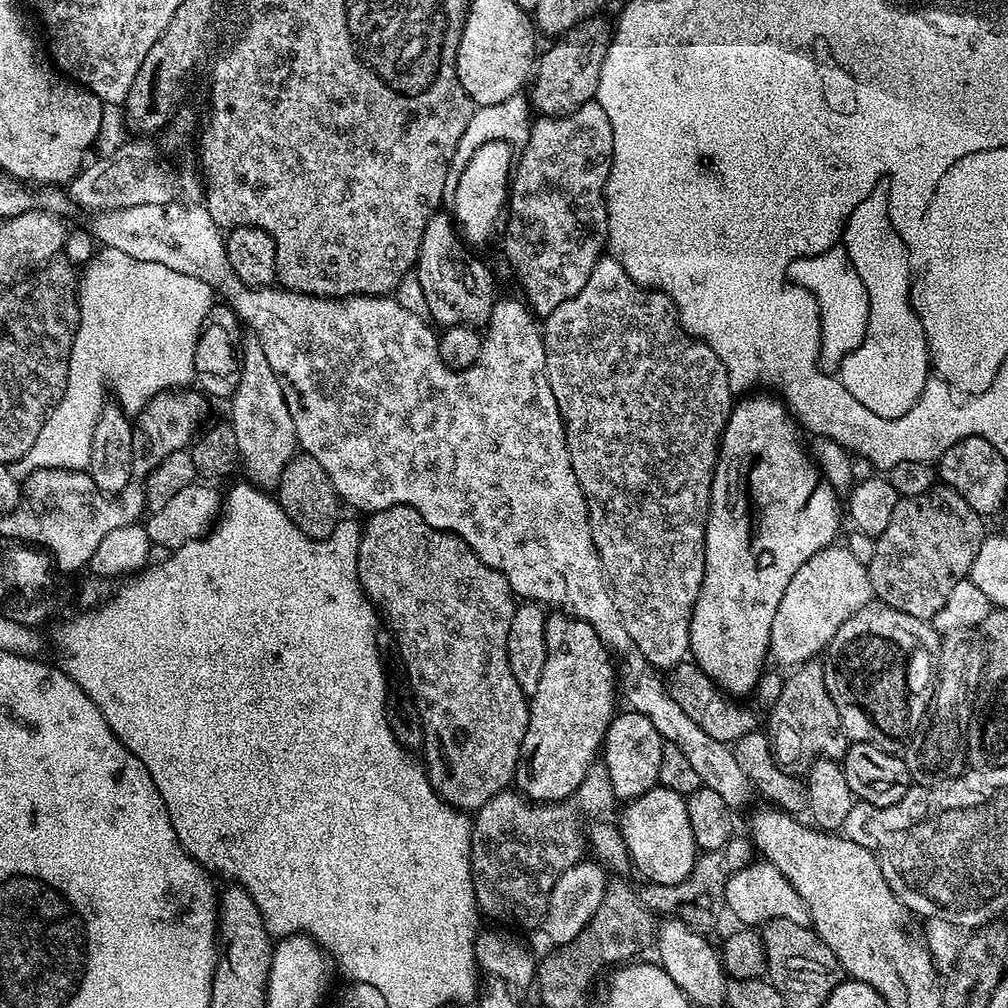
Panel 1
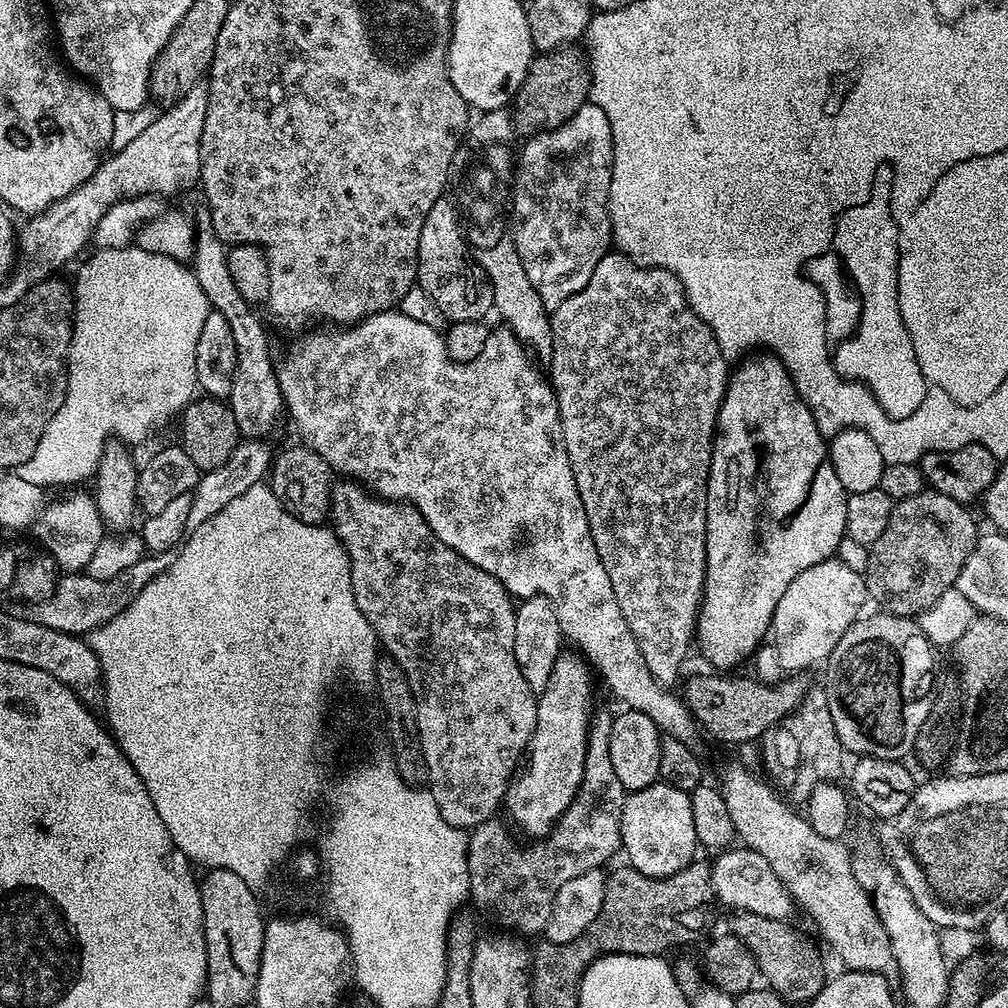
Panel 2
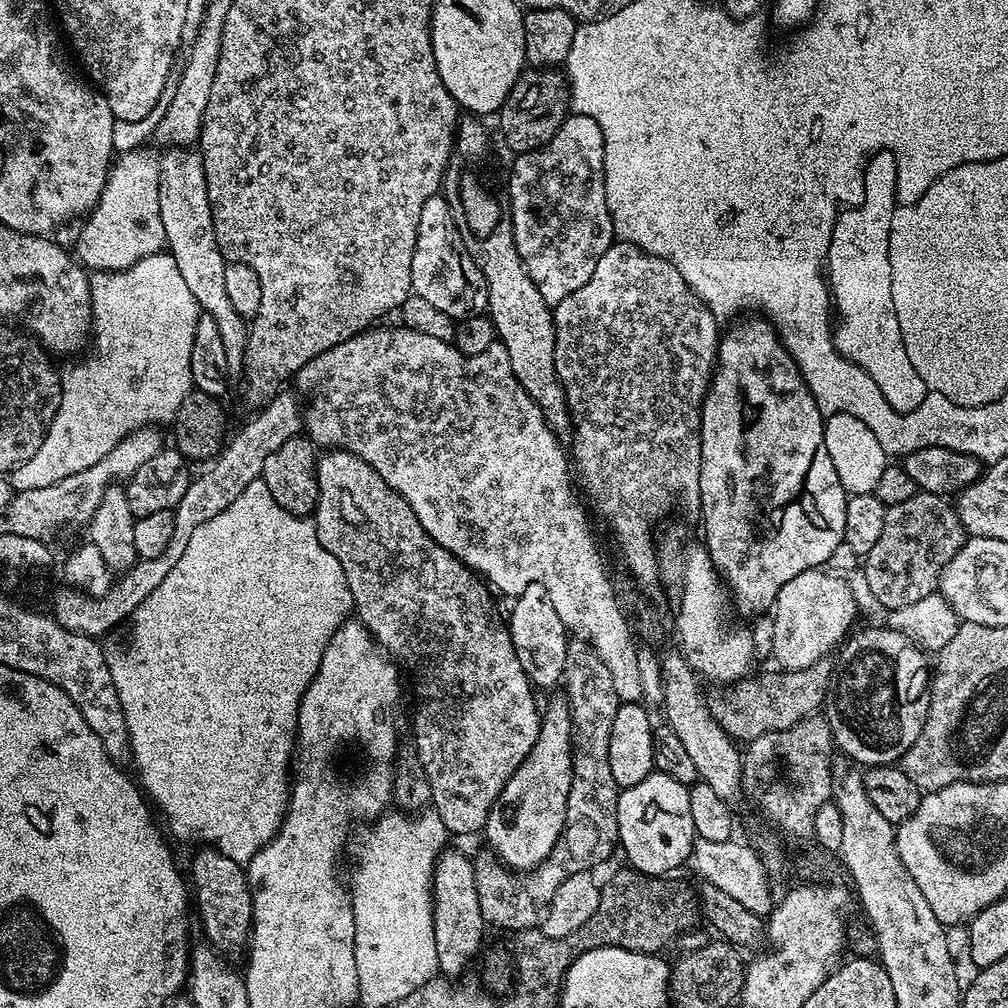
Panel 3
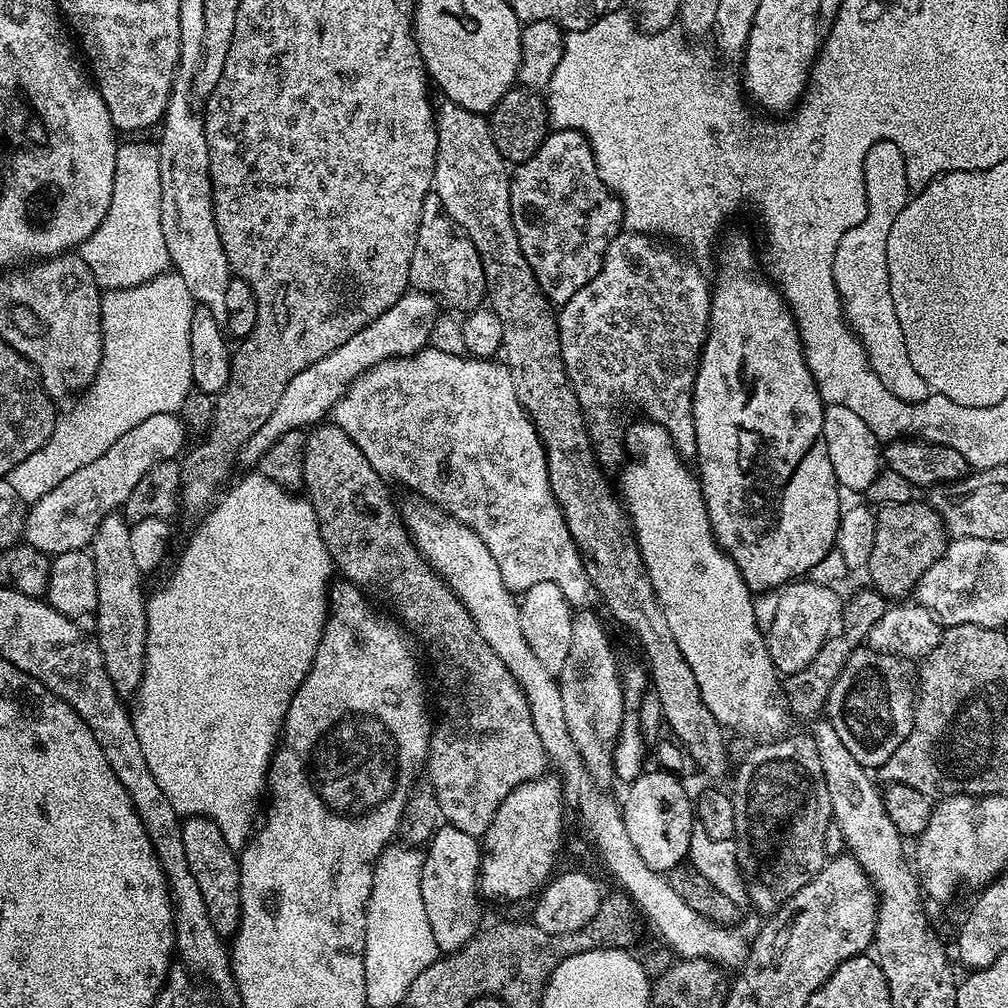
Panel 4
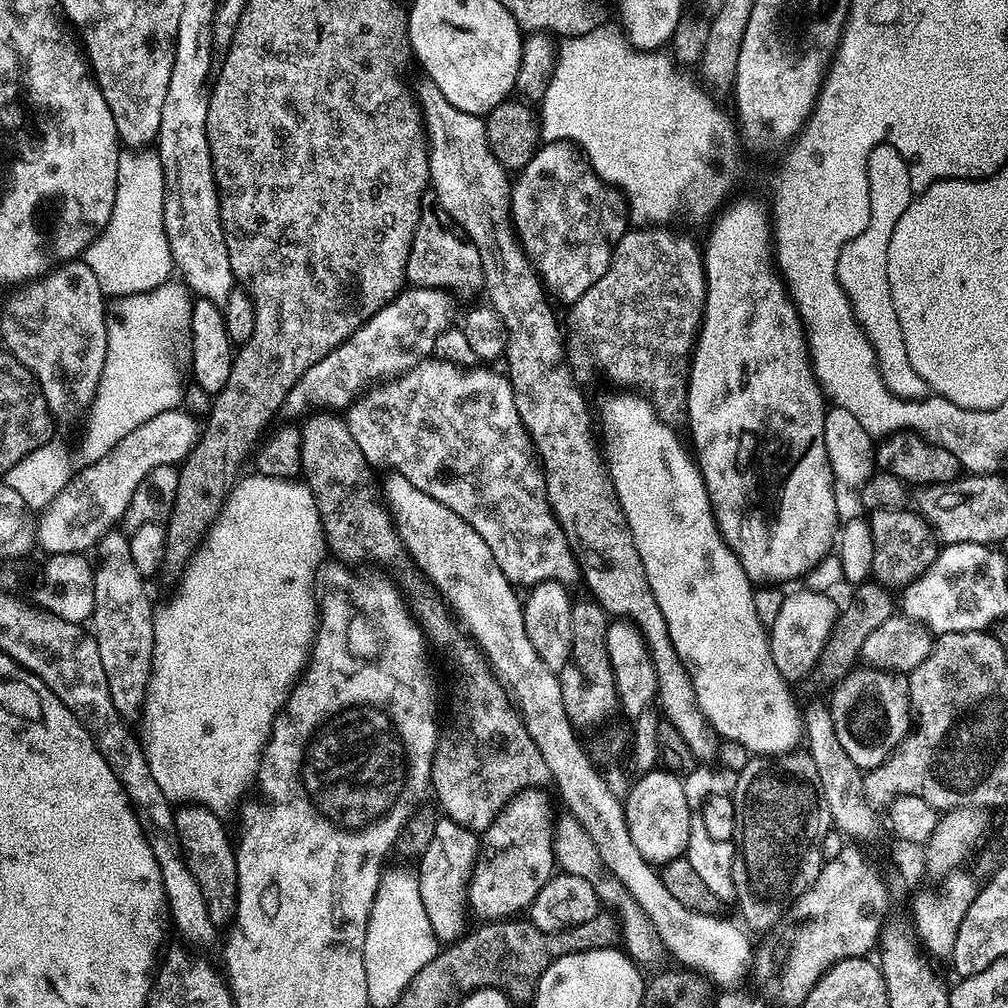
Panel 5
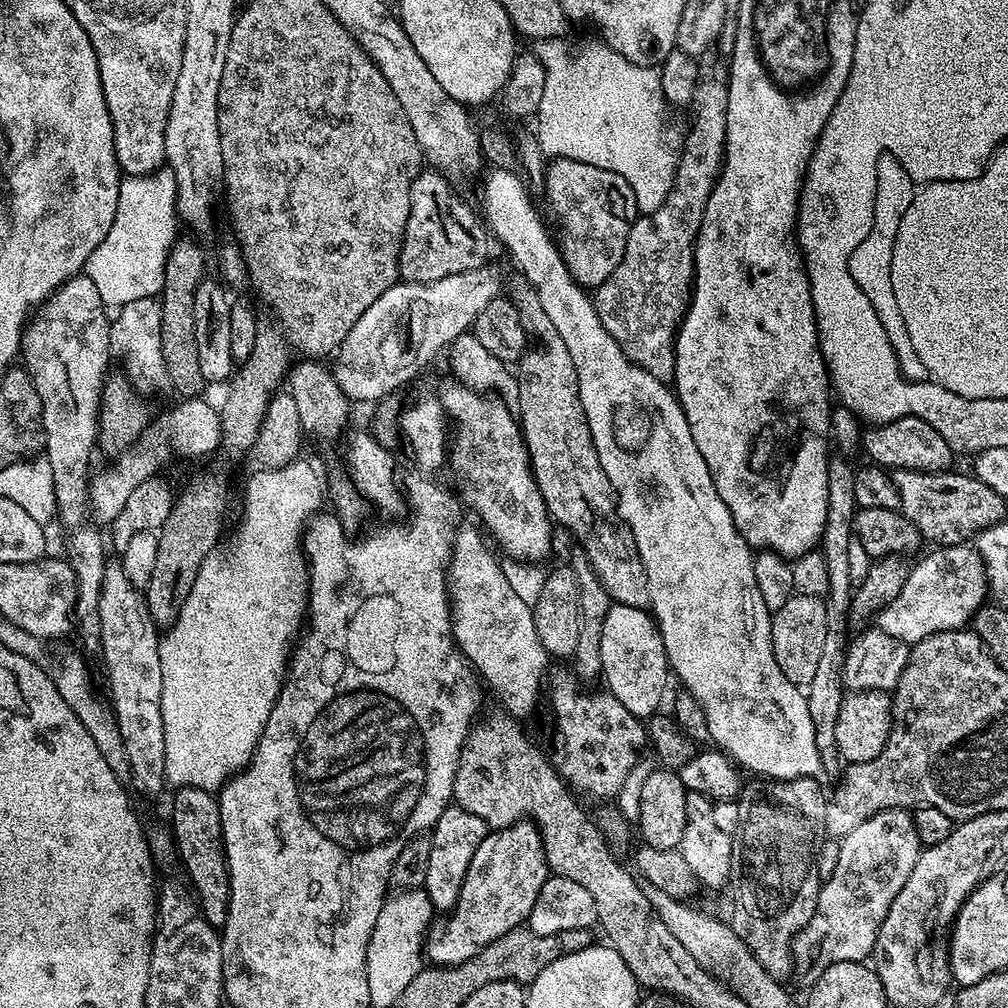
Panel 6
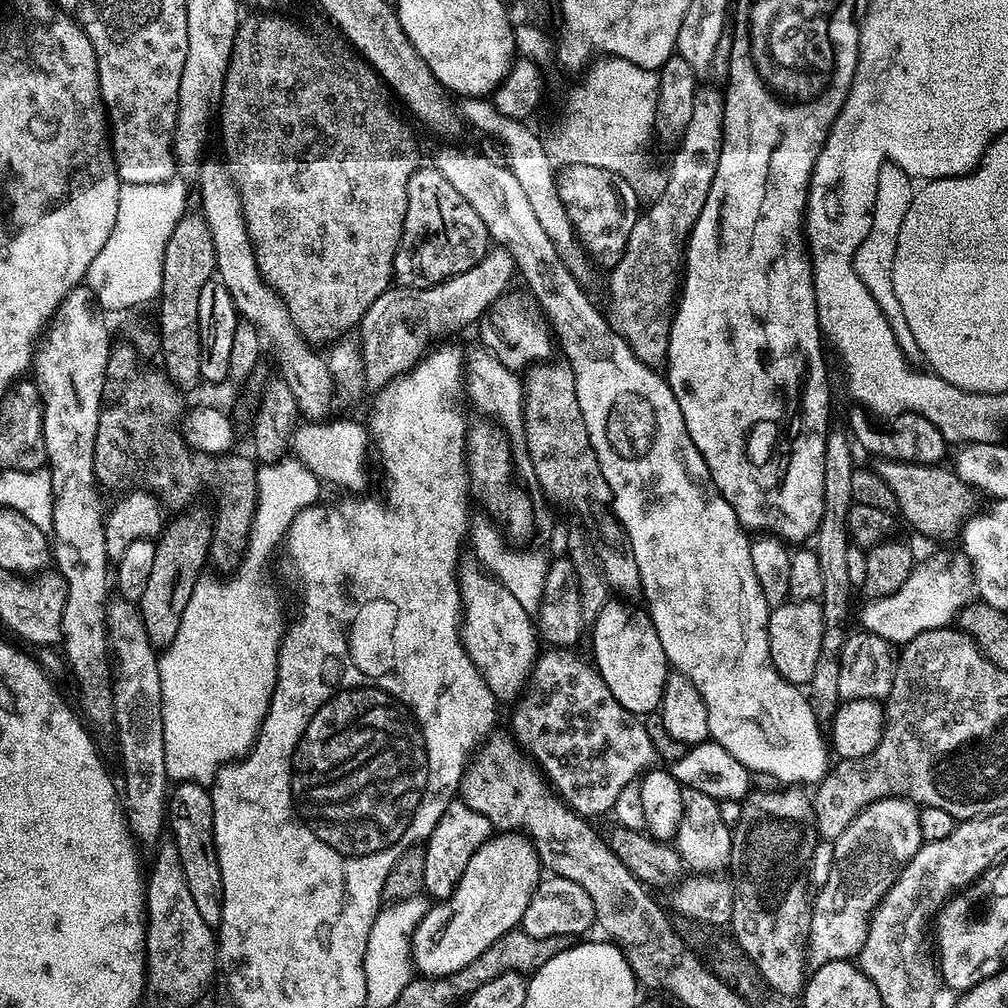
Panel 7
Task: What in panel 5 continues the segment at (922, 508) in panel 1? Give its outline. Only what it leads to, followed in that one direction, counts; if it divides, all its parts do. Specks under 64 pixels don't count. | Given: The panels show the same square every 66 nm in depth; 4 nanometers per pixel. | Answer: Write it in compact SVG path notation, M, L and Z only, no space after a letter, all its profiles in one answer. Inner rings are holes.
M878 510L867 517L873 536L874 556L872 571L875 579L885 586L905 586L920 576L934 562L938 541L928 523L915 510Z

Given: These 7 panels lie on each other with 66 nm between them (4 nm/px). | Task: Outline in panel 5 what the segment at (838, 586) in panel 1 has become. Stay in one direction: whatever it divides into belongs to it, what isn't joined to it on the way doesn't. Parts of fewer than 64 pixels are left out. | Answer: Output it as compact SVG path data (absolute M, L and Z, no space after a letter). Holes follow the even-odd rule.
M789 591L778 611L778 618L770 627L770 654L774 658L774 666L778 666L778 674L789 682L808 676L819 665L822 650L828 645L832 627L836 624L838 604L826 592Z

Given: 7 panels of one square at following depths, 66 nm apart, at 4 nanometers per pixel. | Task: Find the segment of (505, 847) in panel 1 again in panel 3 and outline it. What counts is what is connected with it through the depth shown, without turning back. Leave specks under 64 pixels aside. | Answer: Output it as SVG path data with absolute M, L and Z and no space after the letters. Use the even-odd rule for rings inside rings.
M572 756L572 780L571 796L567 799L566 822L563 824L563 832L558 842L554 844L554 850L537 866L528 873L517 873L505 867L491 849L483 851L473 857L475 889L478 892L478 902L482 909L485 925L502 930L510 930L515 934L526 929L537 927L547 908L554 898L555 891L562 886L566 879L574 874L593 871L594 866L606 861L613 850L619 845L617 834L617 798L620 787L610 767L610 756L604 756L604 760L596 760L596 756Z

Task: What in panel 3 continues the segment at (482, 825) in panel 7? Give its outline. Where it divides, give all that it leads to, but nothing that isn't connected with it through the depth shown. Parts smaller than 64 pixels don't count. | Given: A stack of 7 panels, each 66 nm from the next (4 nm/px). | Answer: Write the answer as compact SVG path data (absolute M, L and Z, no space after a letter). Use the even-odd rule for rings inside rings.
M448 850L441 855L436 873L432 876L432 917L434 918L434 946L438 950L437 969L449 978L460 976L468 968L472 955L484 940L486 925L475 889L475 866L464 852Z

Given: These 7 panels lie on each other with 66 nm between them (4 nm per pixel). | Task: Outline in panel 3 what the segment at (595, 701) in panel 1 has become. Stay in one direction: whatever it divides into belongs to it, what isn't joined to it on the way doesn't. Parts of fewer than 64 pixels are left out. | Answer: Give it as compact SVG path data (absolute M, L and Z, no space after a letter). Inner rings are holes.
M559 698L548 709L543 709L534 750L530 750L522 766L514 770L502 794L492 803L488 821L482 829L482 836L488 839L487 847L505 867L517 873L528 873L550 856L566 822L571 780L572 718L567 703Z

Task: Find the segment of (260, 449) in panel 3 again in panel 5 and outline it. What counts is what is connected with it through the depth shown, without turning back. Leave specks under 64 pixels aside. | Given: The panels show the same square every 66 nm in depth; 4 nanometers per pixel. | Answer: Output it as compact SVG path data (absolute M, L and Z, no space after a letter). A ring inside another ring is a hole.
M412 286L401 291L400 295L395 296L386 307L375 312L348 341L338 345L334 351L326 354L326 358L322 358L322 362L310 366L310 370L306 370L306 374L302 374L302 378L290 390L286 401L287 407L289 409L292 407L296 412L305 411L304 413L307 413L310 404L314 403L315 400L321 400L324 403L321 405L325 407L334 410L347 409L361 393L372 388L377 382L387 382L402 376L414 366L429 359L435 353L438 338L453 323L452 300L448 296L451 295L443 288Z

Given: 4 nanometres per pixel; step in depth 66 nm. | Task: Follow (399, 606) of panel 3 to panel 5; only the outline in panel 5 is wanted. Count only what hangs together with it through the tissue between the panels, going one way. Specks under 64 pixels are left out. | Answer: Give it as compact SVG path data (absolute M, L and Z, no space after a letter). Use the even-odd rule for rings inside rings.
M332 410L320 411L313 411L300 428L300 471L303 483L314 494L327 547L340 562L392 560L396 555L401 555L402 545L396 527L392 525L392 515L382 503L377 485L376 488L372 485L368 460L358 442L354 442L347 419ZM428 604L418 612L431 643L445 648L456 667L452 725L441 735L436 748L431 789L434 800L436 796L440 803L439 811L447 819L480 834L515 796L528 789L543 789L552 775L542 759L542 750L538 750L534 738L530 738L512 697L492 673L488 660L465 639L449 609L440 604Z

